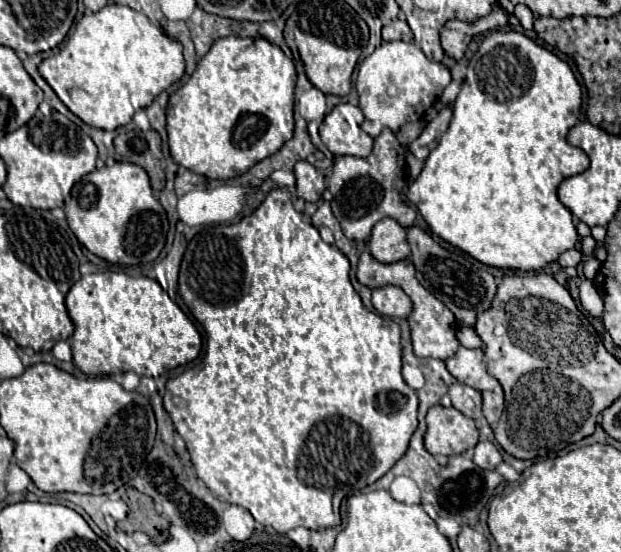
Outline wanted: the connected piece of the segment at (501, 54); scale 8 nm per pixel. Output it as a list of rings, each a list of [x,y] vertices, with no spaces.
[[[495,30],[495,32],[485,36],[477,54],[469,62],[465,82],[461,86],[461,92],[459,92],[457,100],[455,100],[451,124],[449,124],[447,132],[441,136],[439,146],[427,156],[425,168],[419,174],[419,178],[409,186],[407,198],[417,206],[417,210],[421,212],[421,216],[425,218],[425,222],[429,224],[429,228],[435,236],[439,236],[445,242],[449,242],[451,246],[467,252],[469,256],[473,256],[481,264],[503,268],[503,270],[523,270],[523,272],[539,270],[539,268],[555,262],[565,250],[573,248],[579,240],[579,234],[577,234],[575,224],[573,224],[573,214],[559,202],[559,196],[557,196],[557,188],[565,178],[581,174],[589,166],[589,156],[583,150],[579,150],[577,146],[571,146],[567,142],[567,132],[577,122],[579,112],[581,112],[581,88],[579,88],[579,82],[575,80],[567,62],[563,62],[553,52],[537,46],[531,38],[527,38],[519,32],[499,32],[499,30]]]

